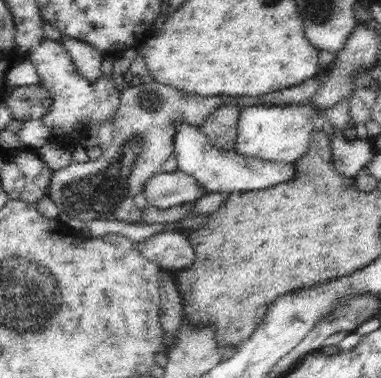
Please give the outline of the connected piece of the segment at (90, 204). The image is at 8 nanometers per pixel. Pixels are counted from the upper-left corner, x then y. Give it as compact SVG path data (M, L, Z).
M325 69L316 76L308 78L296 86L284 88L278 92L272 92L260 97L252 96L198 96L189 95L170 85L156 81L142 82L137 86L128 86L121 92L120 104L113 119L113 136L110 144L103 147L103 154L96 160L78 162L73 160L66 168L53 171L48 197L51 198L59 209L60 217L65 219L80 219L88 222L92 220L117 220L127 223L138 223L143 220L140 209L136 207L134 196L143 192L144 185L149 178L160 172L160 167L173 154L174 135L177 131L177 124L182 121L196 125L201 128L203 120L214 112L219 106L232 103L238 105L239 110L250 105L299 105L310 100L311 96L318 90Z

